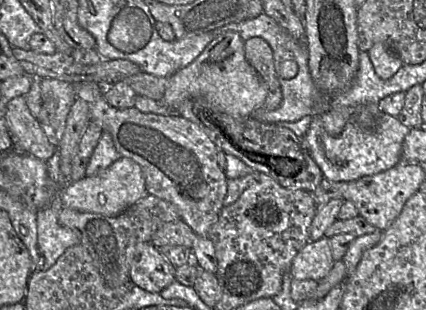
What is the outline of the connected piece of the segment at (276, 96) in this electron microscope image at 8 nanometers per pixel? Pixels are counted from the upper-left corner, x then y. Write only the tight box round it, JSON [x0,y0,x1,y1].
[244,37,282,111]

